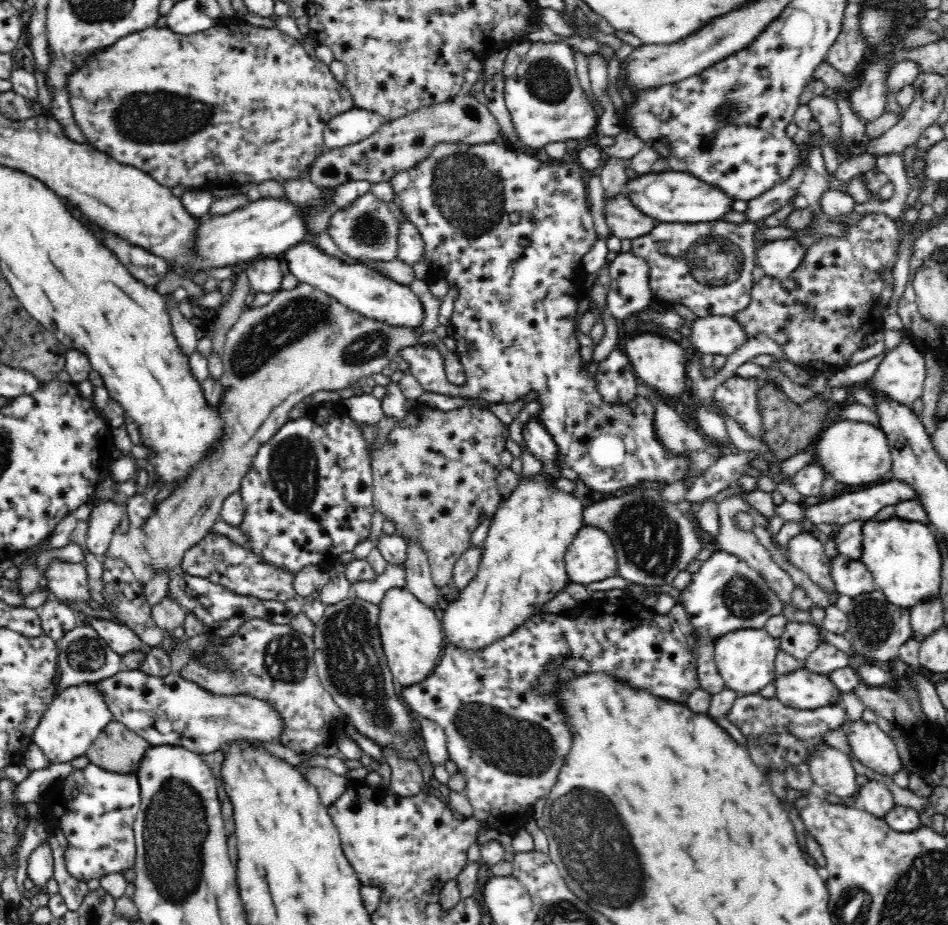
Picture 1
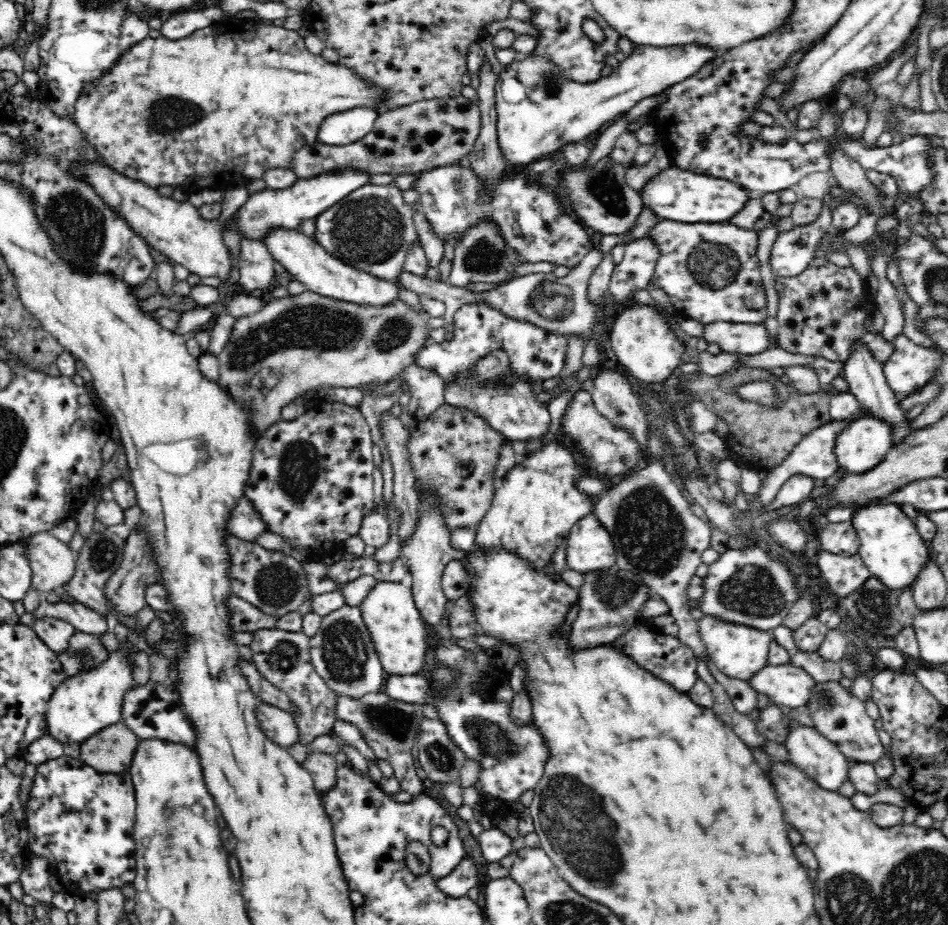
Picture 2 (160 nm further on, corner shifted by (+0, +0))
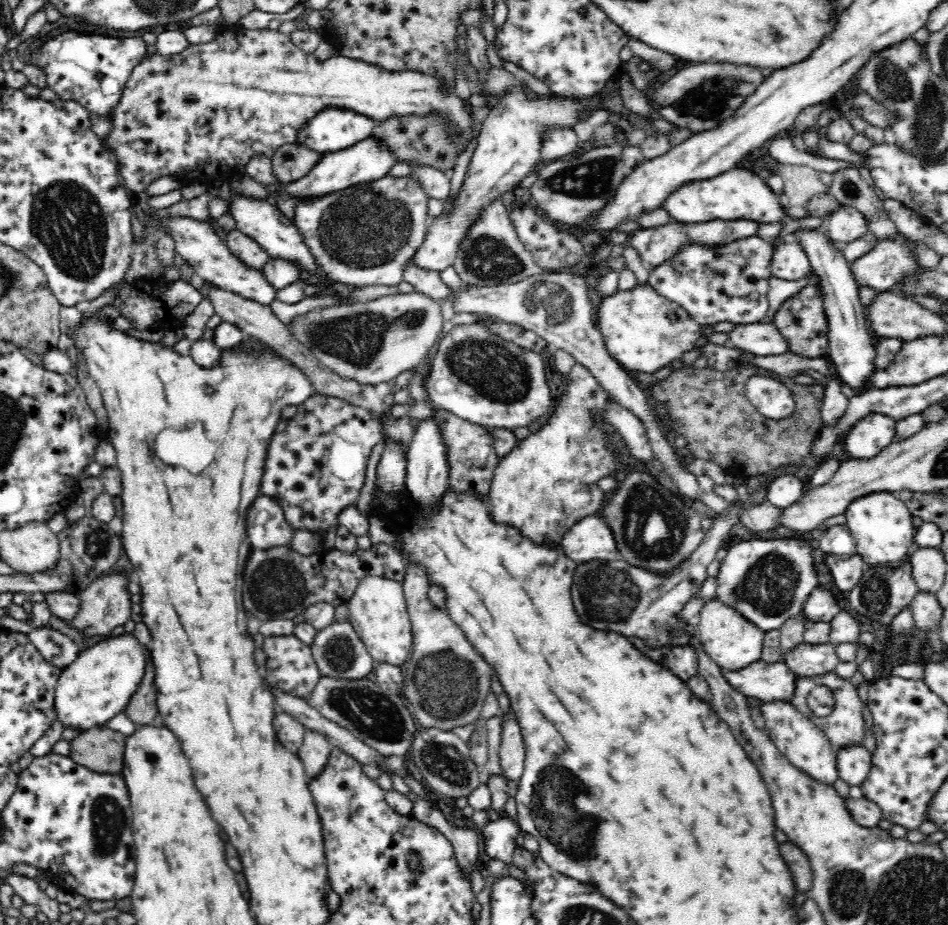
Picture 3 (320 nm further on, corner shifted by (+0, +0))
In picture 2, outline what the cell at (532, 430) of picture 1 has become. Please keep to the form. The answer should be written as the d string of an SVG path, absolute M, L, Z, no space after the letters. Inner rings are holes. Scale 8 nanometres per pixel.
M497 349L478 358L472 366L468 366L468 370L456 372L452 380L444 380L444 402L478 415L510 441L527 441L534 436L543 437L552 420L548 405L537 397L540 392L545 391L542 387L543 381L531 380L525 374L517 374L511 368L508 353Z

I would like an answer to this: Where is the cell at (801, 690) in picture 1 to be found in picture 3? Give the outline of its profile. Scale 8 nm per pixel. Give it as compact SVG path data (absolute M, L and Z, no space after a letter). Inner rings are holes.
M762 659L735 671L724 671L726 681L742 695L770 702L793 698L796 674L785 662L769 663Z

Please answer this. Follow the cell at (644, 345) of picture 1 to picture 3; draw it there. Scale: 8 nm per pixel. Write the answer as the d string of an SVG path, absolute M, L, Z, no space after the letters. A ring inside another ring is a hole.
M636 282L632 289L618 289L602 299L596 308L596 326L606 349L629 373L654 372L682 354L696 348L705 327L697 323L679 304L664 298L647 282Z

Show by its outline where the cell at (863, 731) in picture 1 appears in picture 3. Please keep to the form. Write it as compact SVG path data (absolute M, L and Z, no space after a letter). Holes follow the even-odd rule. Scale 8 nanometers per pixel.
M826 672L818 676L797 676L793 698L790 701L797 706L800 712L803 712L810 720L815 721L821 728L821 732L829 738L834 748L842 748L842 746L850 746L850 744L861 744L862 730L864 730L864 714L862 714L863 702L860 700L857 688L850 681L840 679L835 672ZM817 686L828 687L834 695L834 708L830 714L818 717L808 708L806 699L808 695Z

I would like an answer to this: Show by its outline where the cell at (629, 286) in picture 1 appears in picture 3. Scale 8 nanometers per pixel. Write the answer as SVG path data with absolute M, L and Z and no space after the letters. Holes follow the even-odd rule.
M716 219L710 222L678 222L675 220L662 224L662 226L636 230L631 238L631 246L638 250L644 264L658 266L690 245L716 248L733 243L738 239L754 236L759 225L754 221L744 219L729 221Z

